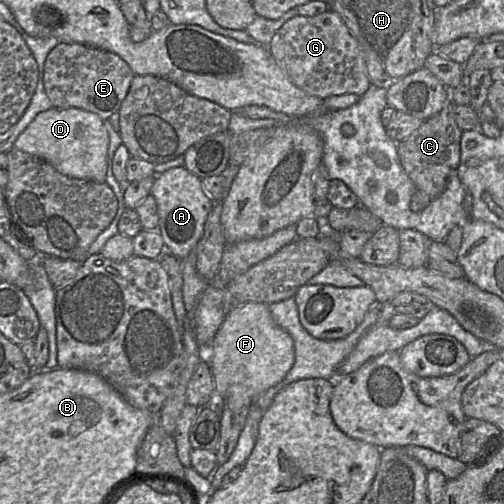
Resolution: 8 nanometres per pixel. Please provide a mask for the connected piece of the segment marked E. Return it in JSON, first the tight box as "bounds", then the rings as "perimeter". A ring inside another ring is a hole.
{"bounds":[42,43,134,120],"perimeter":[[[58,43],[47,55],[42,81],[45,93],[56,108],[79,108],[107,120],[118,113],[134,73],[115,53],[79,43]]]}

